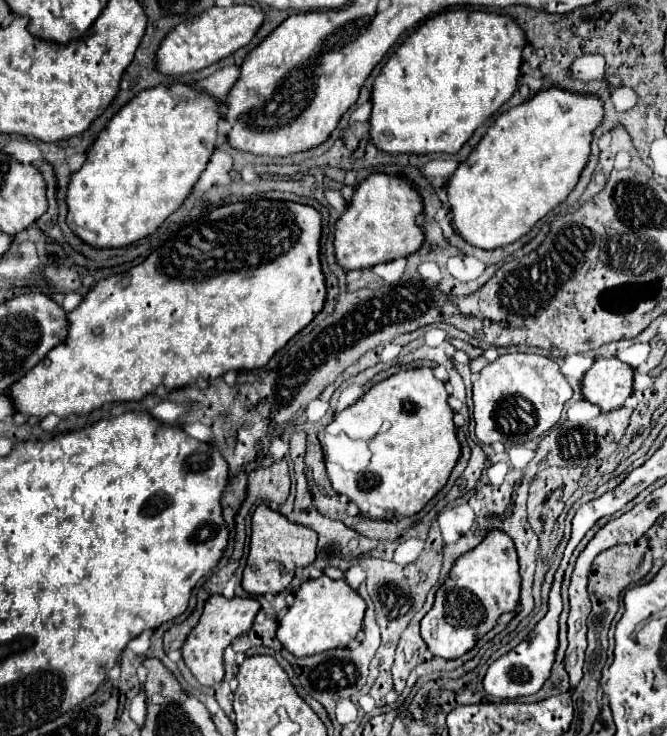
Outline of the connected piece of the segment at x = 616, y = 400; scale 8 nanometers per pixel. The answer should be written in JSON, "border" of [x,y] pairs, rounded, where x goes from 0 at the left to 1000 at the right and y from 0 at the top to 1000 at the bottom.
{"border":[[[892,486],[889,497],[871,516],[871,533],[877,543],[898,552],[904,560],[916,560],[934,552],[946,538],[949,500],[925,486]]]}

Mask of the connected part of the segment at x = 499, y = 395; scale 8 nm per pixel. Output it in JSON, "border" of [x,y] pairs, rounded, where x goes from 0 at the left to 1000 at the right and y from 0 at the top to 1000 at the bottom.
{"border":[[[754,481],[730,495],[709,519],[709,571],[712,592],[727,601],[772,601],[808,595],[832,579],[844,549],[859,530],[838,503],[838,495],[811,481]]]}

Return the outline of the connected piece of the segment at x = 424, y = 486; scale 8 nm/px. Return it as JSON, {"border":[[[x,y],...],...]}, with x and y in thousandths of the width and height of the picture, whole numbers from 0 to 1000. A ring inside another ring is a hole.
{"border":[[[646,500],[604,503],[556,524],[529,552],[502,563],[499,573],[478,587],[478,601],[499,666],[535,685],[541,701],[577,707],[619,701],[634,693],[634,688],[670,658],[691,617],[667,522],[649,511]]]}

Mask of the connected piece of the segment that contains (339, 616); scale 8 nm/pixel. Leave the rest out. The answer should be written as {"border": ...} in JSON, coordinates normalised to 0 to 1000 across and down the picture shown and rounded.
{"border":[[[478,783],[472,788],[454,791],[451,799],[442,804],[439,823],[433,823],[430,834],[418,842],[415,870],[445,894],[499,880],[514,880],[544,853],[544,834],[547,815],[517,788],[496,788],[493,783]]]}

